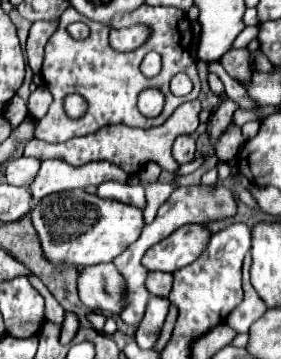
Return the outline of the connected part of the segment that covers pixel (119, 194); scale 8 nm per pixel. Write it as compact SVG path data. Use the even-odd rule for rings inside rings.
M102 183L98 187L98 197L114 199L120 203L130 203L138 209L146 209L146 197L142 185L132 183Z

